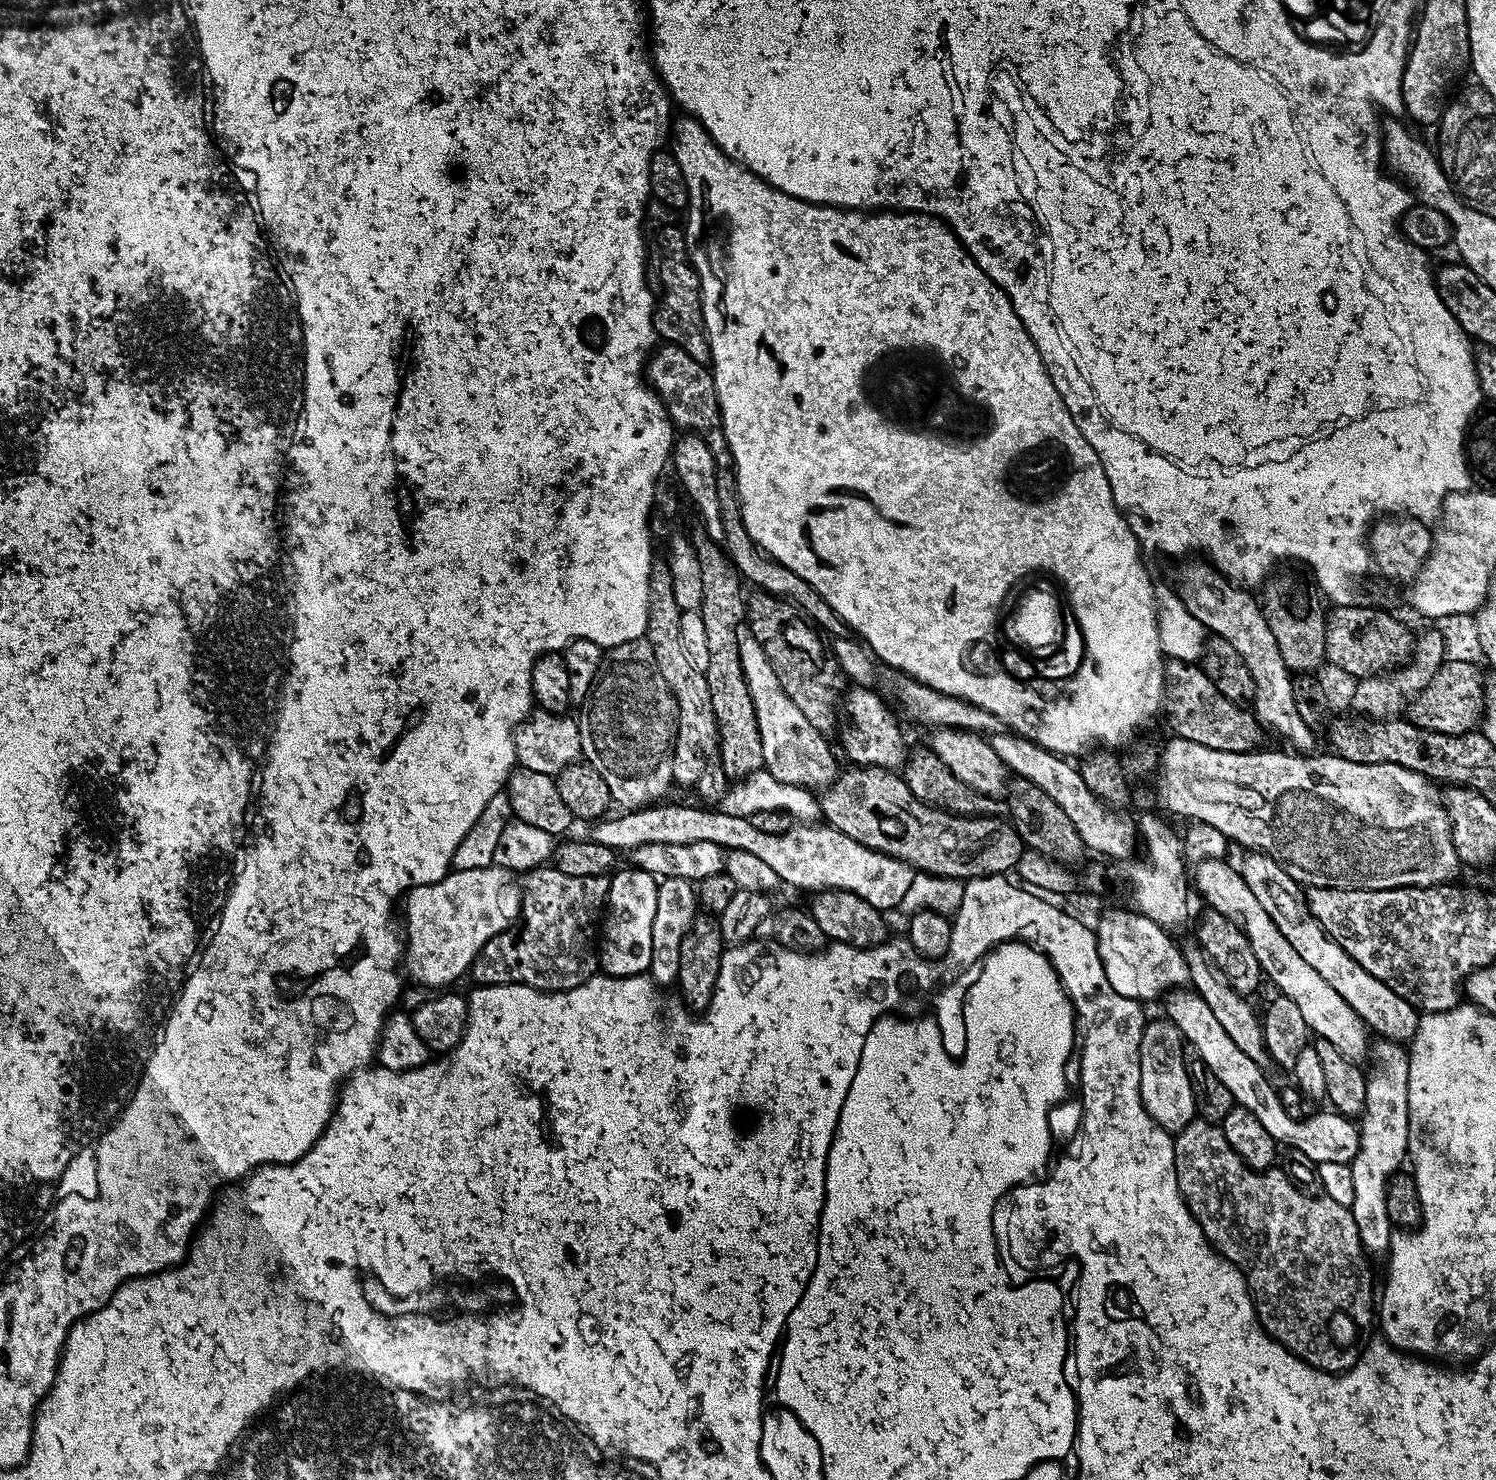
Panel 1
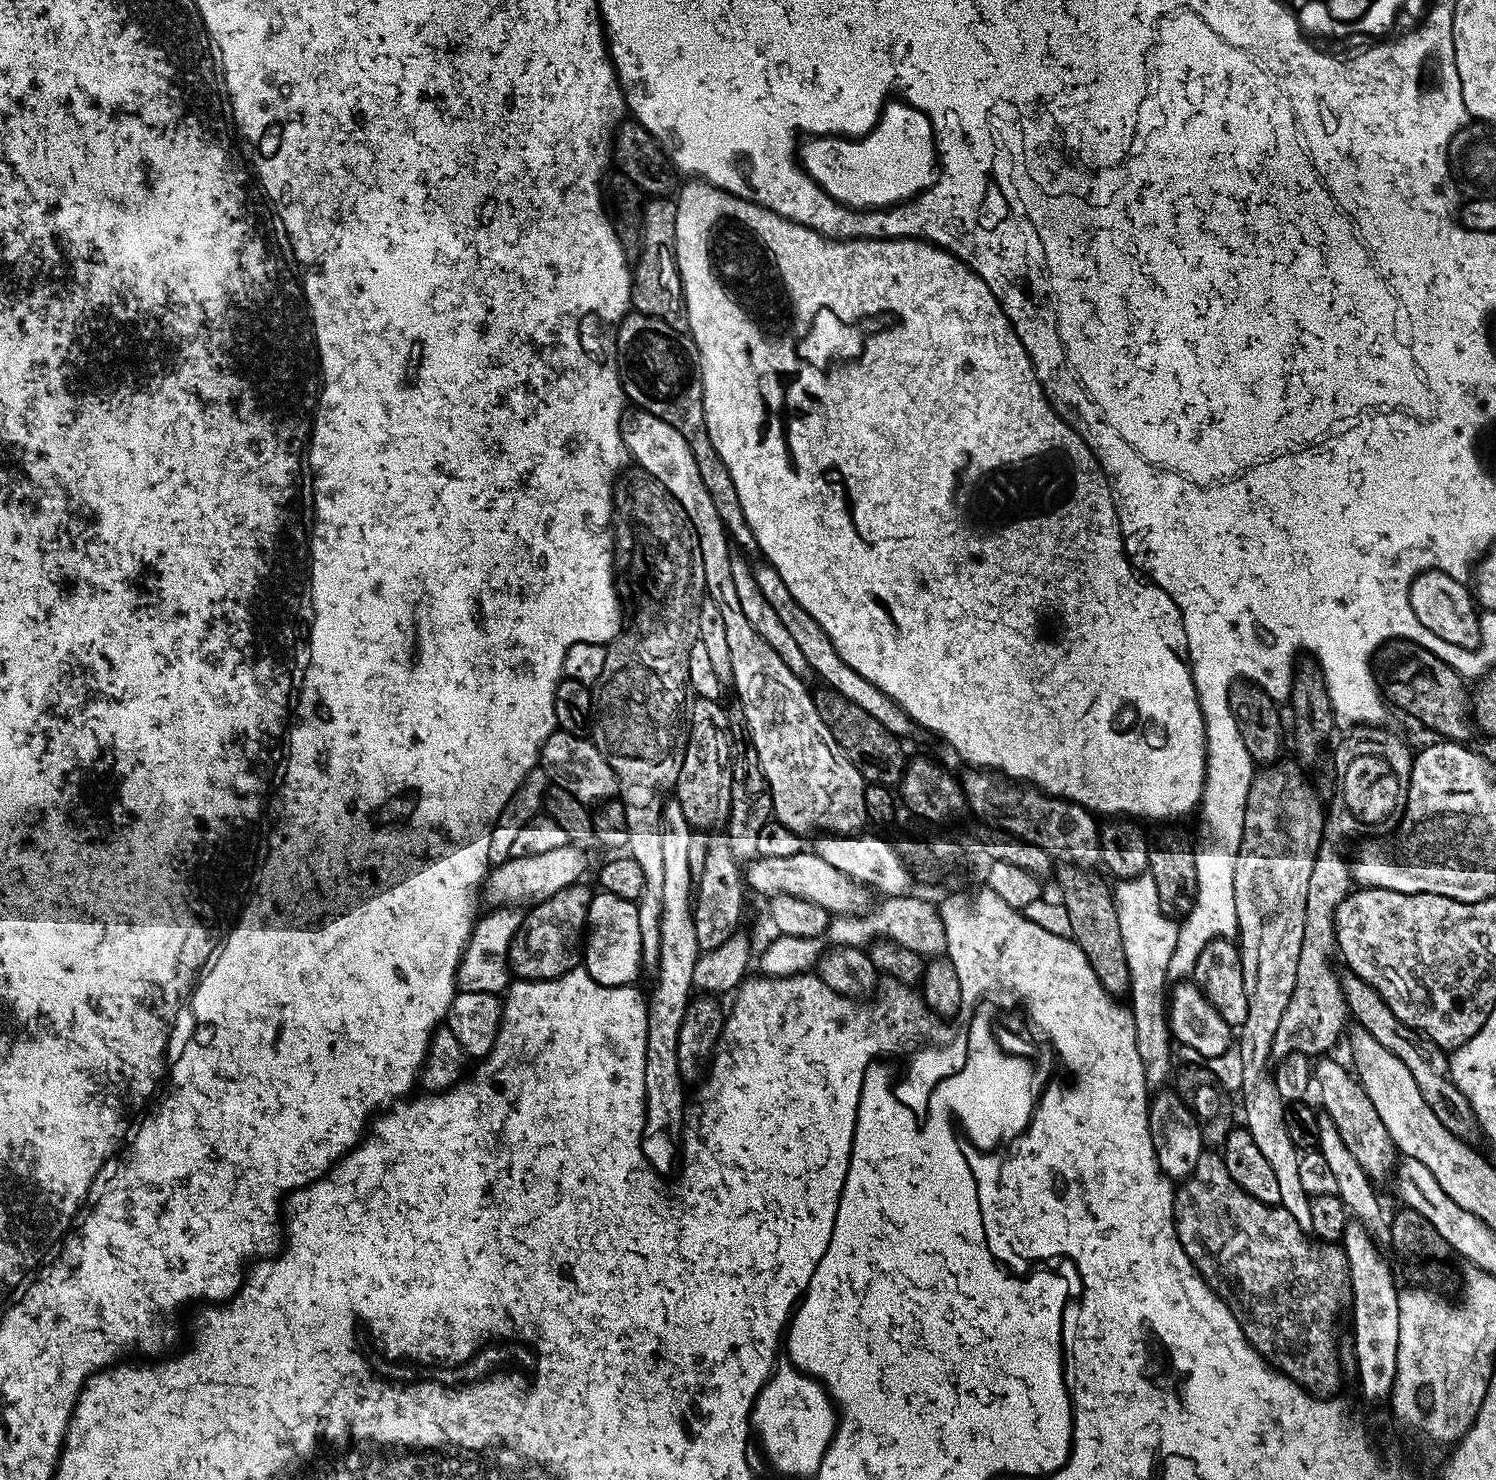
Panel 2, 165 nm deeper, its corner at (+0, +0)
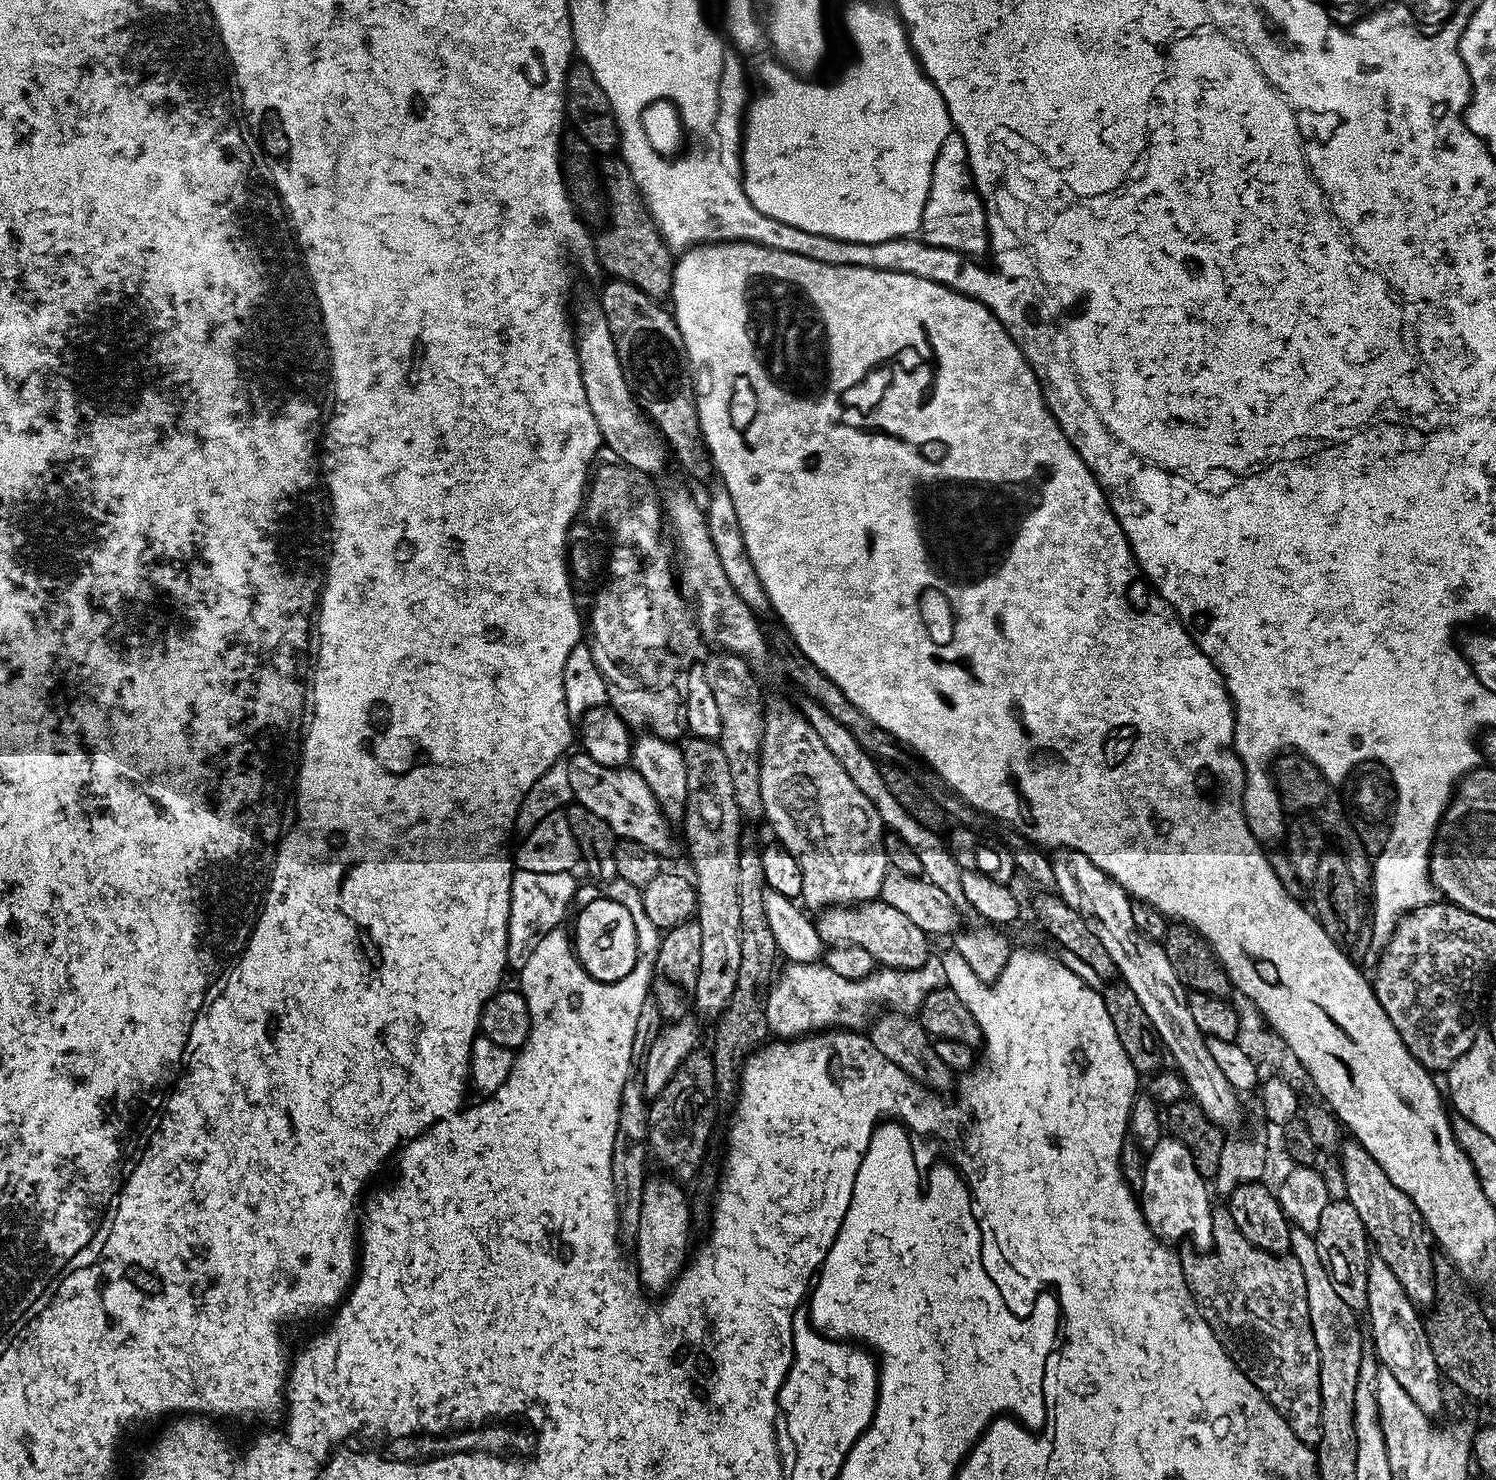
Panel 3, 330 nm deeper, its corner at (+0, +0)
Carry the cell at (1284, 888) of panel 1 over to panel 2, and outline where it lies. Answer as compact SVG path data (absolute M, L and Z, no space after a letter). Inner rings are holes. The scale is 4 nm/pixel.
M1348 974L1343 977L1342 983L1351 1019L1356 1020L1359 1027L1374 1034L1374 1038L1378 1038L1378 1042L1382 1042L1382 1046L1386 1046L1386 1050L1390 1050L1390 1054L1394 1054L1394 1058L1401 1060L1406 1065L1406 1070L1414 1074L1414 1082L1418 1082L1422 1098L1426 1098L1430 1110L1434 1110L1438 1122L1442 1122L1446 1130L1461 1138L1472 1138L1470 1136L1478 1132L1478 1121L1466 1094L1462 1094L1462 1090L1458 1090L1458 1086L1452 1081L1452 1071L1448 1069L1449 1053L1429 1040L1423 1032L1417 1032L1403 1024L1386 1006L1383 998L1364 980Z

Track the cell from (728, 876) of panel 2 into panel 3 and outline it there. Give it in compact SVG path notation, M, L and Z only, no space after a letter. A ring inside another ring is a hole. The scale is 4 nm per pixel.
M699 738L689 741L682 748L688 783L688 805L684 808L682 825L684 824L684 836L688 839L688 856L692 859L691 875L694 877L696 890L694 921L702 930L702 959L699 960L694 1008L704 1020L706 1018L708 1022L712 1022L722 1014L726 1002L730 1002L730 994L734 994L734 982L738 982L738 966L742 966L738 939L742 926L742 914L738 911L742 815L738 802L735 801L729 763L726 762L719 743Z

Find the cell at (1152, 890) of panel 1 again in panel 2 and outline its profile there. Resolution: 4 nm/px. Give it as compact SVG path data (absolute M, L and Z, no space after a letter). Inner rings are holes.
M1149 873L1134 879L1121 880L1113 887L1113 900L1118 914L1119 930L1122 933L1123 950L1126 953L1126 964L1130 971L1131 986L1128 991L1130 1011L1134 1018L1135 1042L1138 1056L1142 1059L1146 1084L1150 1092L1165 1087L1165 1080L1171 1075L1170 1054L1172 1058L1171 1032L1168 1029L1168 1000L1164 986L1168 984L1170 957L1177 946L1179 923L1166 916L1160 908L1158 889Z

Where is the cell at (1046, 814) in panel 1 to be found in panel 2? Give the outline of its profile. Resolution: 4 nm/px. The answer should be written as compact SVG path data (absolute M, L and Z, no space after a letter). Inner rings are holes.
M1060 866L1055 869L1054 880L1060 883L1060 892L1064 895L1064 912L1068 915L1068 928L1071 939L1094 966L1098 982L1110 995L1123 997L1131 986L1130 971L1126 964L1126 953L1123 950L1122 933L1119 930L1118 914L1110 886L1095 871L1075 866Z

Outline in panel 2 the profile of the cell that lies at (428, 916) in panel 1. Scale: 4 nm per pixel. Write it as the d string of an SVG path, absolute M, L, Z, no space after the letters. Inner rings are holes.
M570 842L560 846L558 850L550 850L547 854L534 856L512 856L505 864L495 865L489 871L488 879L482 889L483 903L488 903L493 909L505 906L535 905L537 902L558 894L571 884L581 883L584 872L584 852L579 843Z

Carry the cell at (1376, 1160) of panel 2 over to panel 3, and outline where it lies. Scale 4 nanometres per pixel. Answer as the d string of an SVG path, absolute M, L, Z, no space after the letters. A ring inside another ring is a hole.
M1348 1142L1340 1152L1340 1160L1344 1163L1343 1195L1358 1210L1358 1218L1362 1218L1368 1229L1368 1239L1374 1247L1375 1255L1380 1256L1405 1288L1409 1299L1417 1306L1435 1305L1436 1283L1434 1282L1433 1245L1429 1233L1424 1227L1422 1214L1414 1206L1414 1202L1374 1162L1374 1158L1361 1144Z

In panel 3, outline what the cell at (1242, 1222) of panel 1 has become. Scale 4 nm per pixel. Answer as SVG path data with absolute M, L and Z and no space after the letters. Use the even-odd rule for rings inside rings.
M1216 1206L1212 1209L1212 1246L1210 1251L1207 1254L1197 1254L1192 1250L1187 1251L1179 1253L1180 1265L1184 1268L1184 1277L1188 1283L1188 1289L1191 1290L1192 1297L1203 1309L1210 1330L1214 1330L1218 1342L1222 1342L1222 1346L1228 1352L1228 1357L1250 1377L1254 1386L1274 1406L1274 1410L1278 1410L1278 1414L1282 1414L1282 1418L1286 1418L1290 1430L1294 1430L1294 1434L1298 1434L1300 1441L1304 1444L1316 1446L1320 1440L1320 1366L1318 1348L1314 1340L1314 1330L1310 1330L1310 1306L1306 1302L1306 1278L1302 1278L1302 1266L1298 1266L1298 1262L1291 1254L1273 1254L1250 1243L1242 1234L1242 1230L1238 1230L1232 1213L1224 1206Z

